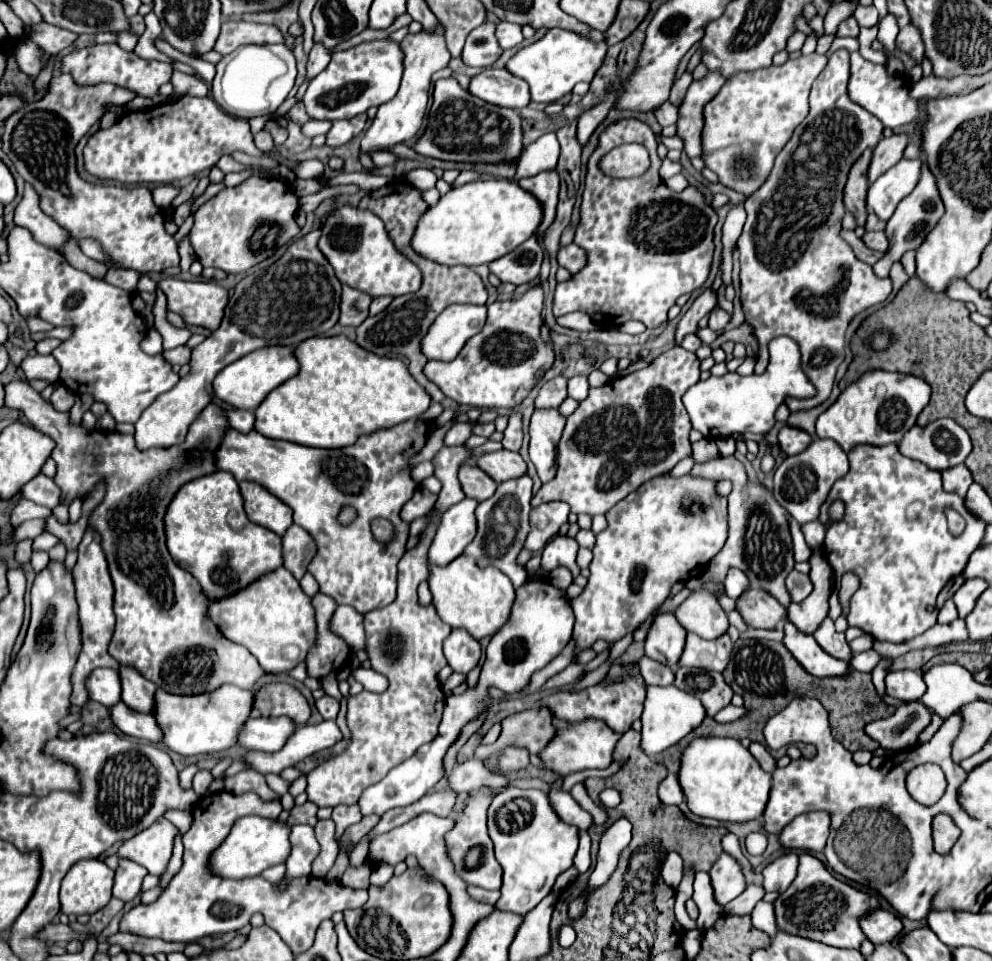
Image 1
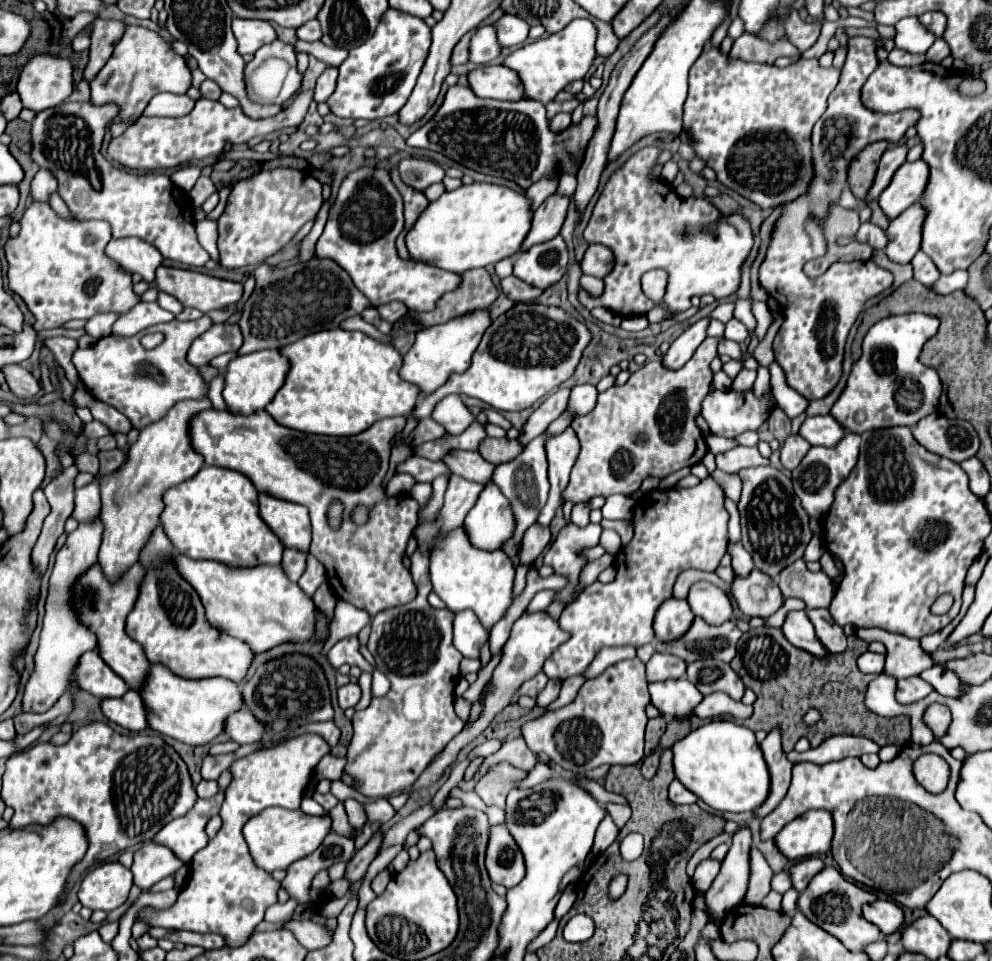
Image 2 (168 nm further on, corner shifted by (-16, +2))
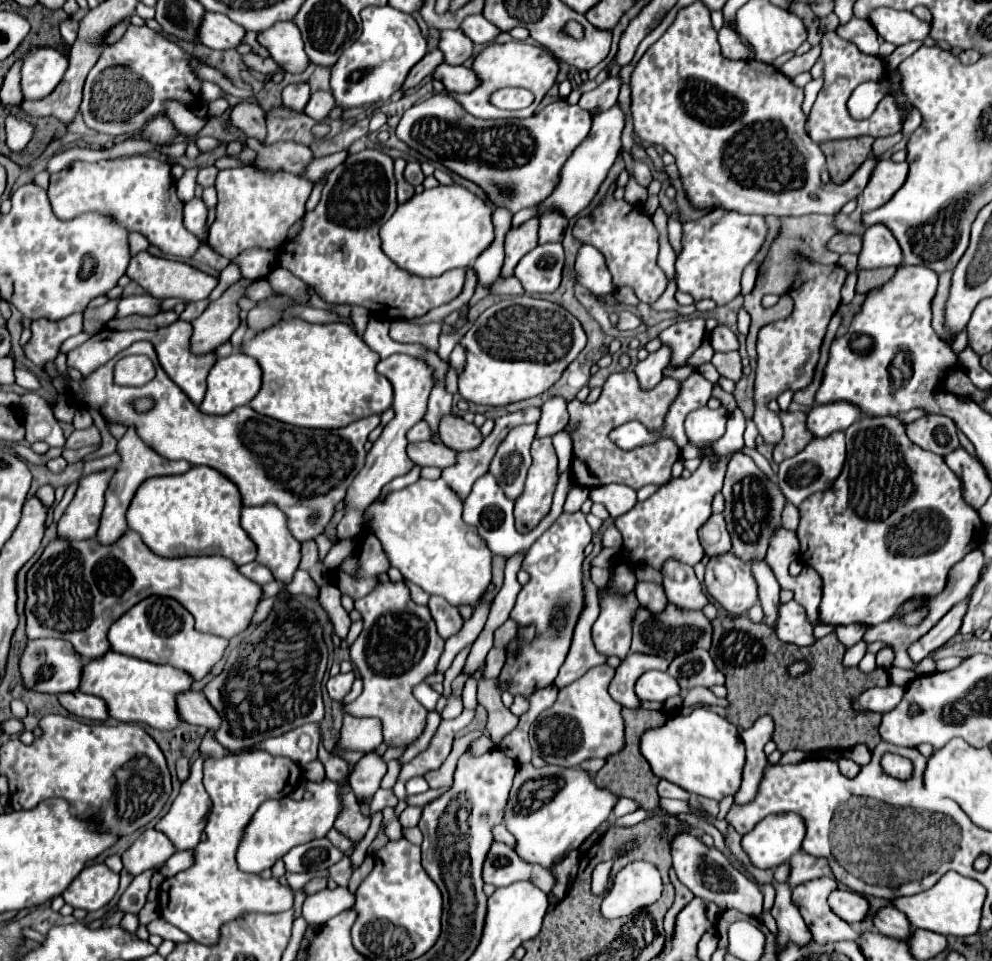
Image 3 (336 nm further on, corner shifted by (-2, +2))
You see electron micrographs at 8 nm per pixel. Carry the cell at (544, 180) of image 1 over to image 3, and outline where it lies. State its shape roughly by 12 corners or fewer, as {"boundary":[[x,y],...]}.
{"boundary":[[538,219],[506,233],[502,275],[538,245]]}

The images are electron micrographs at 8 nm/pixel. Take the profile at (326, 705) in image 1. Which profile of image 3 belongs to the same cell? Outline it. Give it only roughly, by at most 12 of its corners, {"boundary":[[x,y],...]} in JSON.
{"boundary":[[338,673],[328,681],[328,695],[342,701],[350,693],[354,673]]}

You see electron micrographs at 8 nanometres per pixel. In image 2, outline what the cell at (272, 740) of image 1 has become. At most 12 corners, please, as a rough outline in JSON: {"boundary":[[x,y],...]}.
{"boundary":[[248,709],[228,717],[224,731],[240,745],[260,741],[266,727]]}

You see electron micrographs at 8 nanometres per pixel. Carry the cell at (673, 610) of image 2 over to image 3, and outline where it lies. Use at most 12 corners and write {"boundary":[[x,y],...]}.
{"boundary":[[636,583],[636,597],[654,615],[668,605],[664,589],[654,583]]}

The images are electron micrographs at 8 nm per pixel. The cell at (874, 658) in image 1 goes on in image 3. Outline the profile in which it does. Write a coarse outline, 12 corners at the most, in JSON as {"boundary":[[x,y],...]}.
{"boundary":[[864,641],[850,647],[844,667],[856,667],[866,653]]}

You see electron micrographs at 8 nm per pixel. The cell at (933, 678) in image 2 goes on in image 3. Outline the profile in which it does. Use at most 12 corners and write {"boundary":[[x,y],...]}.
{"boundary":[[892,667],[890,683],[908,685],[918,677],[914,671]]}

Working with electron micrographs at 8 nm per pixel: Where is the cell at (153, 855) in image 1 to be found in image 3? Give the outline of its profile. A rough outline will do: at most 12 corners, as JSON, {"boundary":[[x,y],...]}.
{"boundary":[[202,757],[170,811],[156,823],[176,851],[194,849],[210,797]]}

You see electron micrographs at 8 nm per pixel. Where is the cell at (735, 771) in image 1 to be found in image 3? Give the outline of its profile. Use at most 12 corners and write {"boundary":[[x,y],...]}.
{"boundary":[[710,709],[646,731],[654,775],[722,801],[740,791],[738,729]]}

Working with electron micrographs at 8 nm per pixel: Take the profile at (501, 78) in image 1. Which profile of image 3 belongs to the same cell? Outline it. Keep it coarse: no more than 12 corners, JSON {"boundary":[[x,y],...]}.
{"boundary":[[444,63],[434,71],[450,93],[470,93],[480,85],[474,69]]}

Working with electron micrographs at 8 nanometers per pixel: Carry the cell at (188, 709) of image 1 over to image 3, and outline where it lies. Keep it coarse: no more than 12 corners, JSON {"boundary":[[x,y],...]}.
{"boundary":[[110,651],[80,691],[122,723],[182,725],[186,671]]}

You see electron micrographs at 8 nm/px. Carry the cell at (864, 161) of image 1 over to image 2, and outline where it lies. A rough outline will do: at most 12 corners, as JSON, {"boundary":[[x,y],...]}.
{"boundary":[[888,141],[866,145],[848,165],[848,185],[860,201],[872,187]]}

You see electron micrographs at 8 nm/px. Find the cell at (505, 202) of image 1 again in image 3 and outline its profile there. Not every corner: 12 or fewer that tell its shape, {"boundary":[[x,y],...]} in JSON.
{"boundary":[[462,185],[424,189],[380,229],[414,275],[470,267],[494,205]]}

